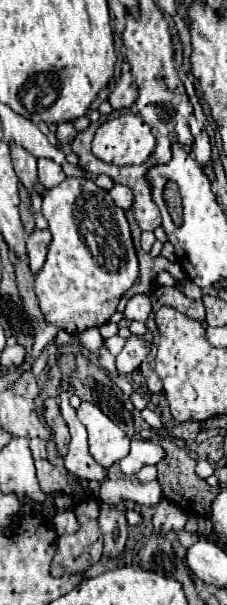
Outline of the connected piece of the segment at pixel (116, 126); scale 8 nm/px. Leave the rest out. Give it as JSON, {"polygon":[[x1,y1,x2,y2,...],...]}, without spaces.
{"polygon":[[120,115,106,121,96,131,92,151,98,159,114,165,136,165,144,163,152,153,156,139,140,115]]}

